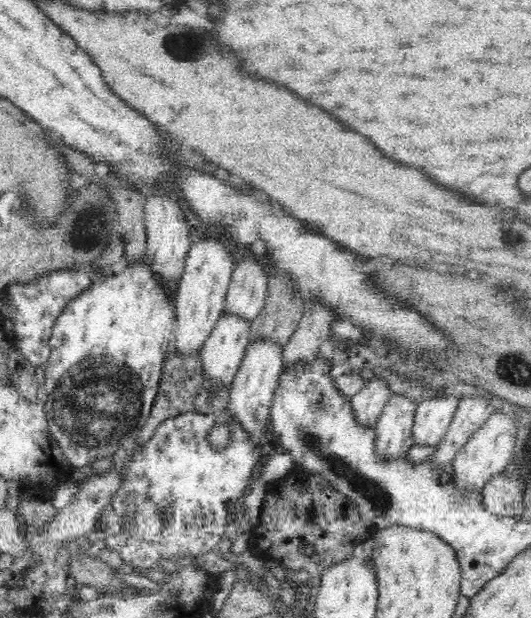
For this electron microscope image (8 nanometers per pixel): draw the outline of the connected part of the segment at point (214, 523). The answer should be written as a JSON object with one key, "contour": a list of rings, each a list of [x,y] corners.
{"contour":[[[180,415],[173,419],[164,421],[156,430],[154,438],[146,444],[146,448],[137,456],[131,456],[130,451],[120,451],[114,454],[114,466],[130,465],[128,481],[125,488],[117,495],[117,500],[102,512],[98,519],[100,530],[89,533],[87,537],[91,543],[97,540],[104,540],[106,549],[118,552],[123,559],[126,568],[134,571],[144,568],[158,568],[159,559],[174,560],[182,557],[182,554],[190,554],[195,557],[204,550],[212,550],[220,542],[220,538],[226,532],[228,520],[237,512],[241,498],[250,486],[250,480],[254,478],[254,472],[258,464],[262,462],[264,448],[262,439],[252,436],[252,433],[244,427],[244,423],[238,416],[229,415],[225,417],[234,431],[232,446],[228,450],[216,452],[211,449],[205,439],[206,428],[214,424],[214,416],[202,415]]]}

